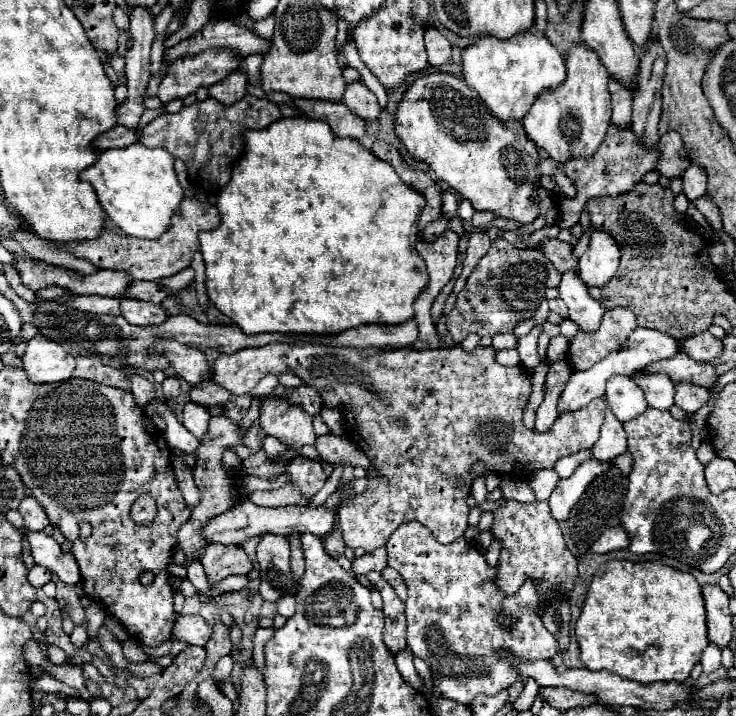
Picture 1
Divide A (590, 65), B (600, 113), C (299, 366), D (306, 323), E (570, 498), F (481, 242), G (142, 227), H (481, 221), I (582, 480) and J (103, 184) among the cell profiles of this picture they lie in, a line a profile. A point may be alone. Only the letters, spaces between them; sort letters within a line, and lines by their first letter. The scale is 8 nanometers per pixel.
A B
C
D
E I
F
G J
H

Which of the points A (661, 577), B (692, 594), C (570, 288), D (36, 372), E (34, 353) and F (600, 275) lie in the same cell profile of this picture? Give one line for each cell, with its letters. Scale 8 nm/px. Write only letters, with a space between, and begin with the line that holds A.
A B
C
D E
F

